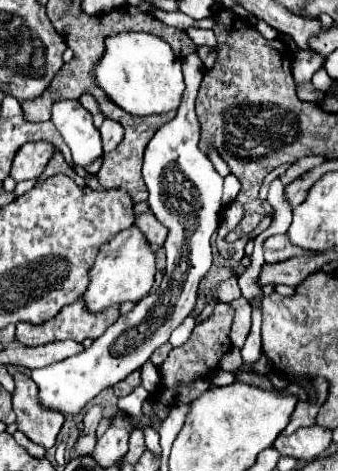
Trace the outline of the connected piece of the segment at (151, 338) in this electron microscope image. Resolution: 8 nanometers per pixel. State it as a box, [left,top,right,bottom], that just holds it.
[31,54,223,416]

